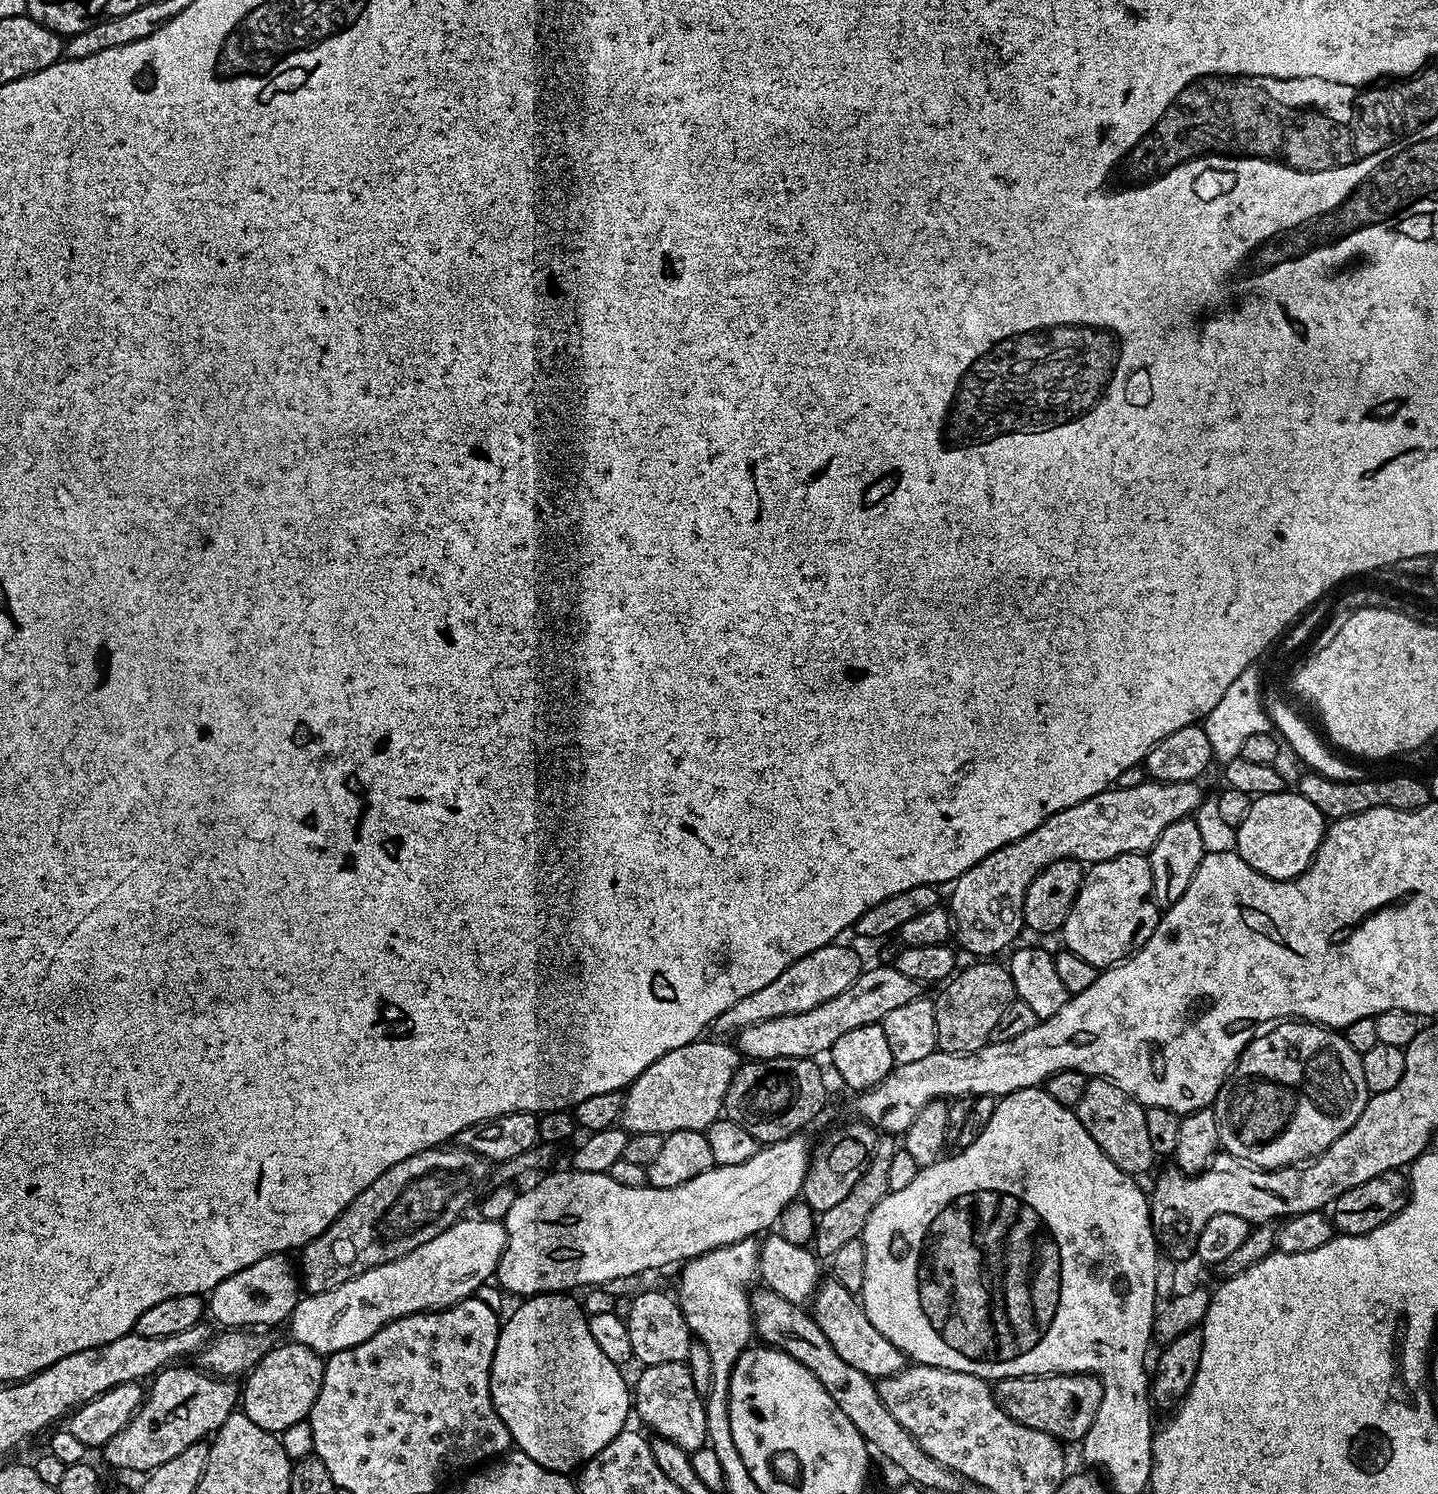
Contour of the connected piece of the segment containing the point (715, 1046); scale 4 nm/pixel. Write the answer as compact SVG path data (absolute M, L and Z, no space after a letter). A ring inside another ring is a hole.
M720 1038L708 1039L692 1040L686 1046L662 1054L658 1062L650 1062L624 1092L619 1127L629 1134L667 1134L678 1130L704 1132L721 1119L726 1090L730 1090L730 1082L740 1069L742 1057L731 1043Z

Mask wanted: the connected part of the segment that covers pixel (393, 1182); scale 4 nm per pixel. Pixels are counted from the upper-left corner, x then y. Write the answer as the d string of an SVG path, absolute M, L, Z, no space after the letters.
M437 1146L424 1152L414 1154L383 1172L320 1236L316 1236L308 1244L303 1245L299 1253L298 1272L302 1277L302 1288L305 1293L325 1292L337 1288L342 1282L370 1270L374 1266L382 1266L386 1262L394 1262L410 1250L422 1246L422 1242L430 1242L442 1230L455 1224L465 1215L468 1203L477 1199L479 1190L489 1177L490 1164L483 1156L474 1154L469 1148L459 1146Z

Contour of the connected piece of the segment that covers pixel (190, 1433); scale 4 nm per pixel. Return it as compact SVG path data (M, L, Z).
M169 1366L157 1372L151 1381L152 1389L147 1389L144 1402L136 1411L136 1416L110 1442L106 1442L102 1449L104 1460L112 1468L121 1468L124 1472L140 1472L147 1474L154 1471L162 1462L170 1462L177 1454L182 1454L186 1446L194 1446L205 1438L211 1437L230 1418L230 1414L238 1408L238 1388L235 1383L224 1378L217 1378L199 1367L180 1368L184 1366Z

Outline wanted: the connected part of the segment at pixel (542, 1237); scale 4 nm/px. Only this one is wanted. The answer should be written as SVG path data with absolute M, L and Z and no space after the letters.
M797 1134L785 1140L779 1140L761 1147L760 1151L754 1154L754 1158L741 1162L739 1166L714 1166L710 1170L698 1174L698 1178L690 1178L690 1182L682 1182L682 1186L670 1186L669 1188L622 1186L622 1182L614 1182L614 1178L609 1176L607 1172L586 1174L575 1170L567 1170L568 1172L553 1171L551 1174L537 1179L540 1181L533 1188L528 1188L525 1192L521 1191L510 1207L509 1213L504 1217L502 1223L506 1230L506 1246L504 1253L500 1256L500 1264L495 1270L495 1279L497 1281L500 1279L500 1284L506 1291L520 1296L516 1298L527 1298L546 1292L567 1293L569 1290L576 1290L572 1288L584 1288L587 1284L608 1284L611 1280L620 1280L623 1276L636 1276L639 1272L650 1271L651 1268L664 1268L667 1264L676 1263L676 1265L679 1265L681 1262L693 1260L695 1256L701 1256L715 1248L721 1248L739 1240L759 1237L771 1229L768 1228L771 1224L775 1225L779 1221L788 1205L793 1203L804 1191L804 1179L810 1163L810 1144L808 1148L807 1142L803 1140L804 1138L803 1135Z

